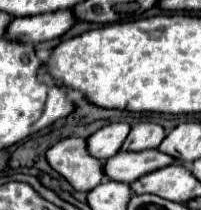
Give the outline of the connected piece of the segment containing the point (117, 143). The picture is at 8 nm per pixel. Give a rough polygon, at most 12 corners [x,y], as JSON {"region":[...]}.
{"region":[[108,124],[88,136],[88,152],[108,160],[120,150],[130,126]]}

